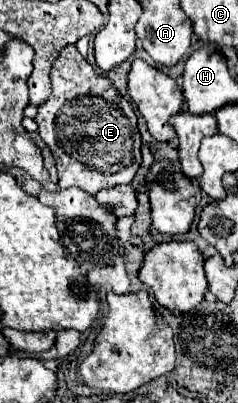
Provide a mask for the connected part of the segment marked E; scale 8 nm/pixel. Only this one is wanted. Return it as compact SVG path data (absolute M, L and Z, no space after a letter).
M75 44L61 50L51 70L51 84L53 92L49 100L39 106L35 122L39 136L55 158L59 174L57 186L77 186L95 196L103 188L131 184L141 166L141 134L131 102L123 98L105 76L93 70L77 52Z

